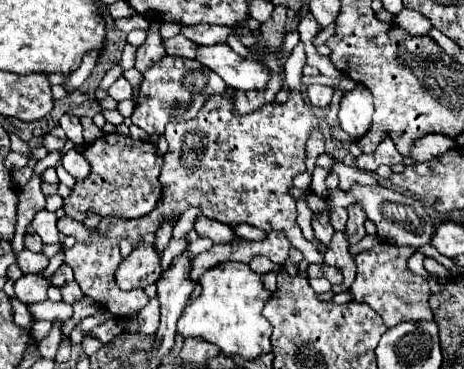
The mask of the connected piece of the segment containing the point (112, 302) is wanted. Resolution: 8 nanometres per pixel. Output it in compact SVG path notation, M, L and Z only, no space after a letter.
M100 240L100 242L94 242L94 244L80 244L80 242L76 242L70 250L66 250L64 262L68 262L72 266L74 280L78 282L78 286L82 288L82 292L86 296L94 298L100 306L104 306L116 318L124 318L130 312L138 312L142 306L146 306L148 296L144 294L144 290L128 290L128 292L122 292L116 286L116 282L114 282L114 270L122 262L118 242L114 242L114 240L110 240L110 242Z

